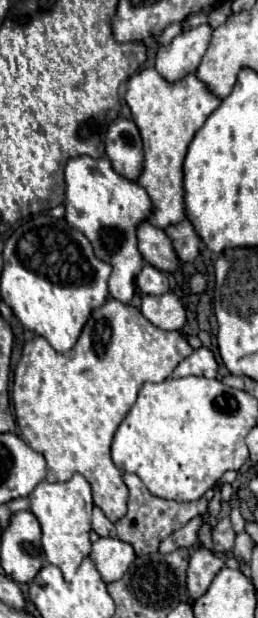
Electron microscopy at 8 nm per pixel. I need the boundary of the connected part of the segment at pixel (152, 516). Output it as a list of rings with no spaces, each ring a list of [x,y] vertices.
[[[124,475],[124,483],[130,489],[130,497],[128,497],[128,511],[122,519],[116,521],[116,533],[122,541],[130,543],[136,551],[138,557],[150,555],[158,551],[158,545],[162,539],[166,539],[168,535],[172,535],[176,529],[184,527],[190,519],[204,515],[208,509],[208,499],[202,497],[198,501],[192,503],[178,503],[178,501],[168,501],[168,499],[160,499],[156,495],[152,495],[144,483],[136,477],[136,475]]]

